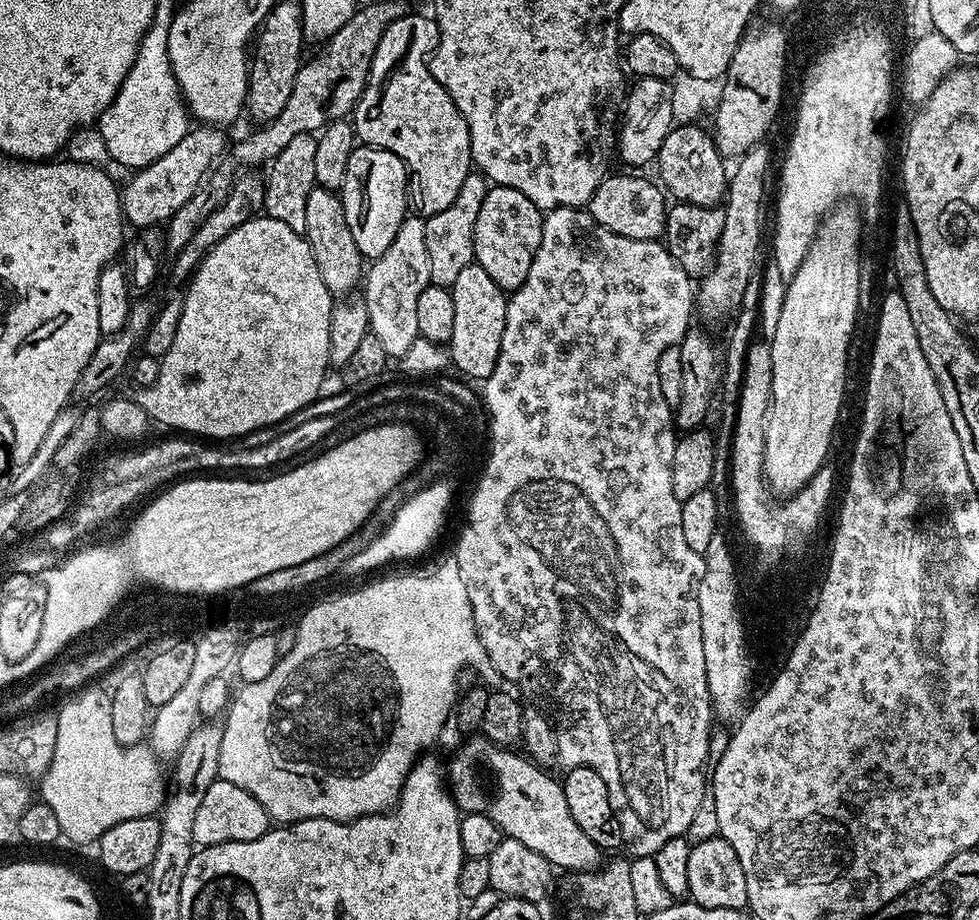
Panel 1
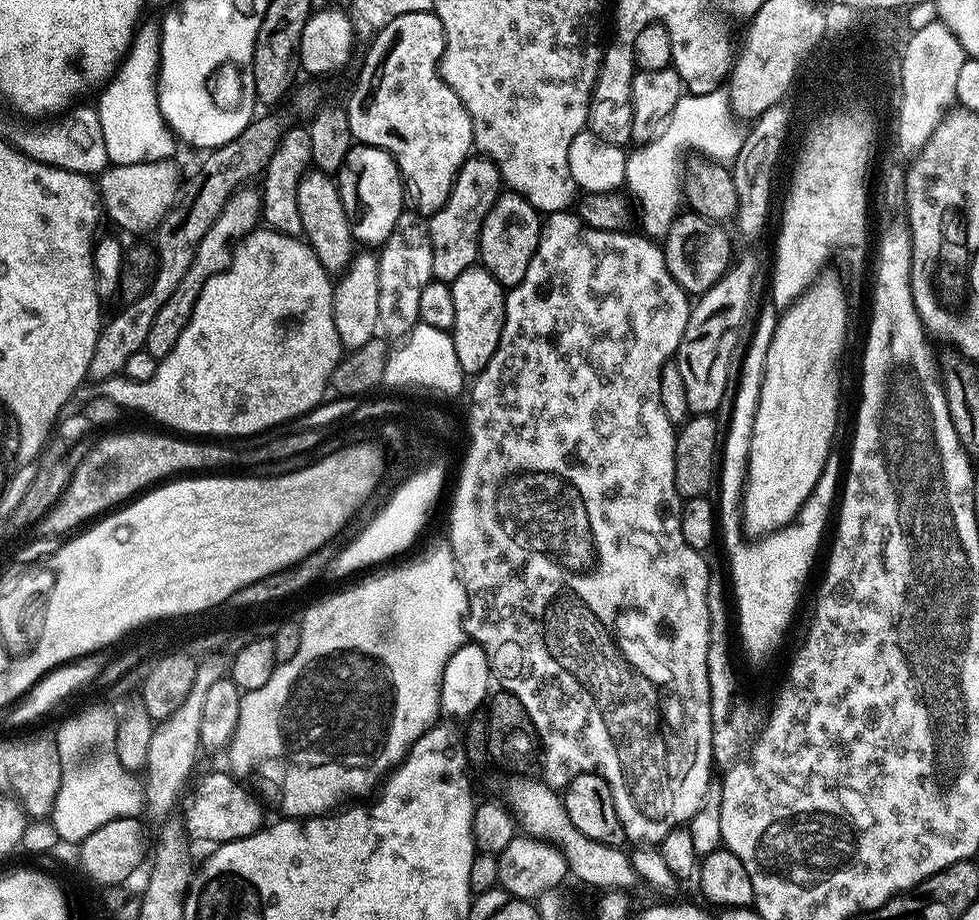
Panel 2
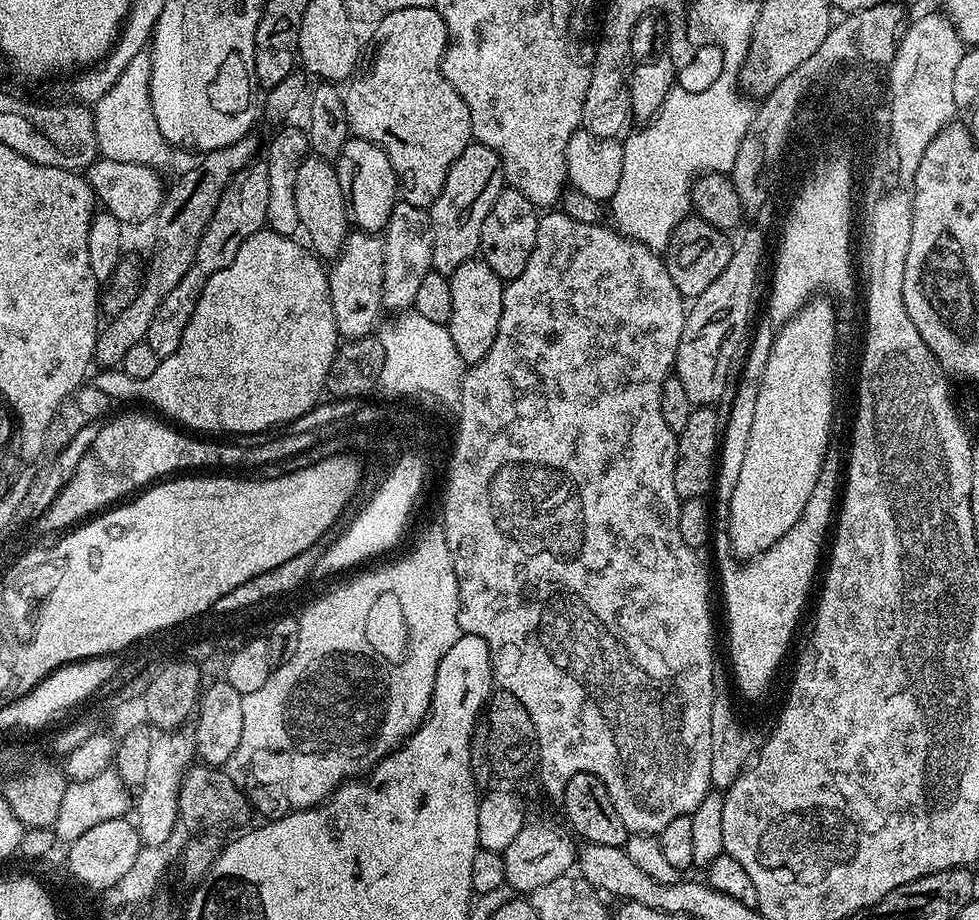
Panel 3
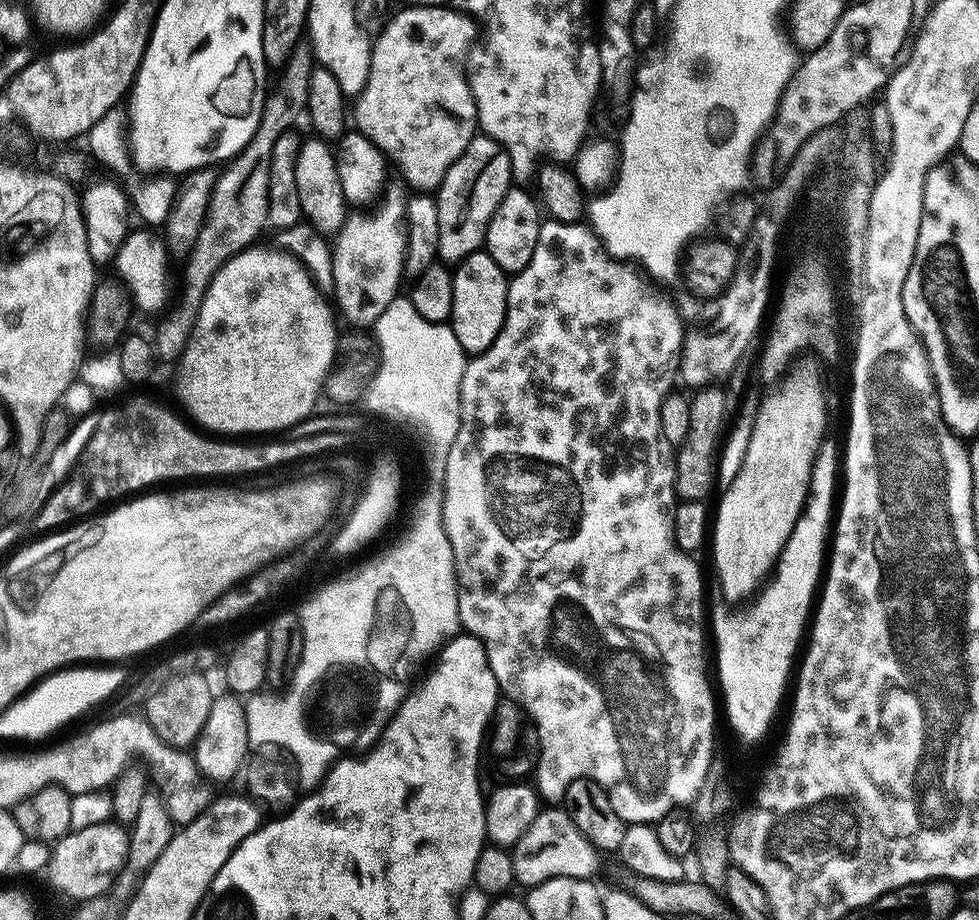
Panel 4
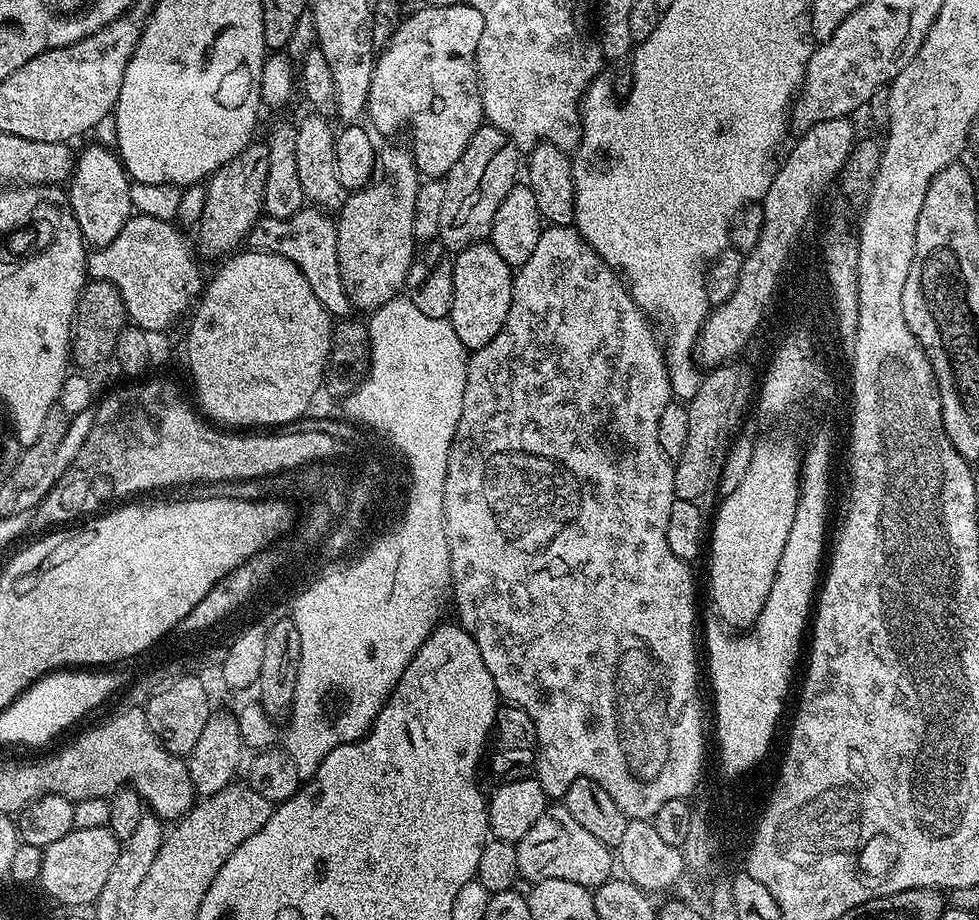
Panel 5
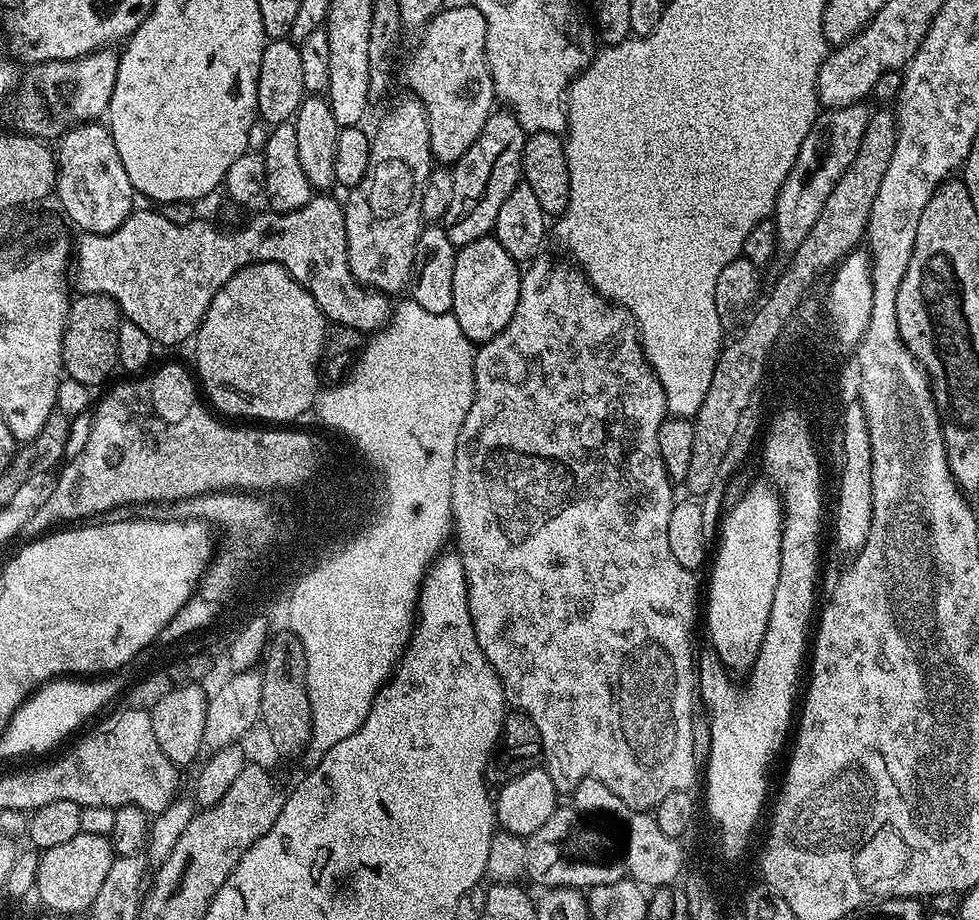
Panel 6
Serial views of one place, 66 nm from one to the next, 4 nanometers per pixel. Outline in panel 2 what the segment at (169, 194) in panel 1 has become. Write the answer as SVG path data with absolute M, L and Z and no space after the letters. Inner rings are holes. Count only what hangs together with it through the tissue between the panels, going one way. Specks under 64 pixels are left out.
M165 158L163 160L142 160L130 164L113 163L101 171L98 176L98 187L100 190L100 201L103 211L124 232L148 232L151 233L166 218L166 214L175 206L182 192L182 176L176 169L176 164Z

